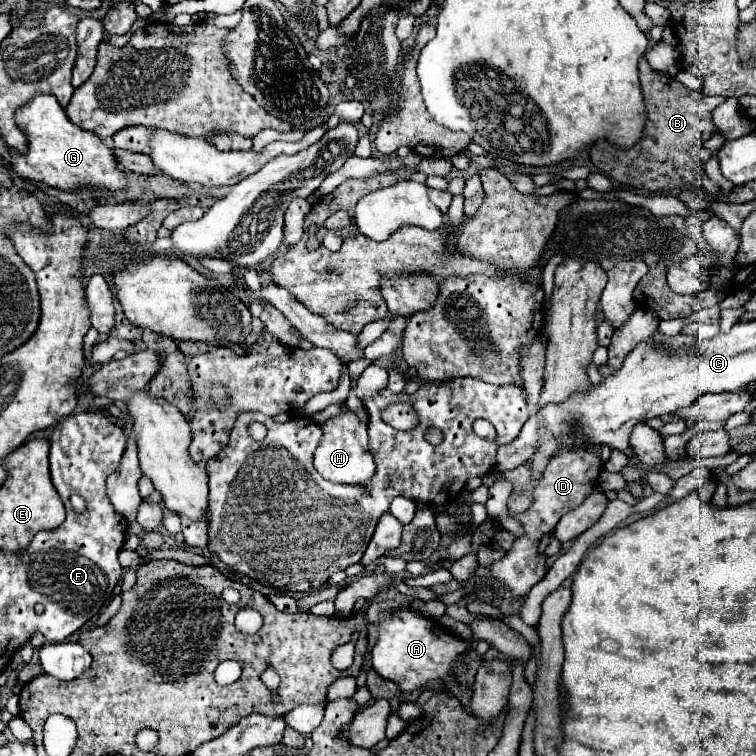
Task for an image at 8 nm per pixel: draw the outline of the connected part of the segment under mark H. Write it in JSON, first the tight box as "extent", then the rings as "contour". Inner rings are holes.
{"extent":[314,405,376,483],"contour":[[[342,405],[340,415],[328,419],[320,427],[322,427],[324,435],[314,453],[314,465],[316,465],[318,473],[332,483],[364,483],[364,481],[368,481],[372,477],[372,473],[376,471],[376,463],[368,449],[368,431],[366,431],[368,421],[358,419],[354,411],[350,411],[346,405]]]}

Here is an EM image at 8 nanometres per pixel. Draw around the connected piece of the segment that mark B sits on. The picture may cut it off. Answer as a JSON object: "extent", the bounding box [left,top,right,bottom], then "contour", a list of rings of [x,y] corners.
{"extent":[590,57,726,197],"contour":[[[646,57],[640,59],[640,85],[642,85],[642,95],[648,109],[648,121],[646,121],[642,141],[628,151],[616,151],[606,143],[596,143],[590,149],[592,163],[602,173],[616,179],[618,183],[624,183],[648,193],[674,193],[680,189],[694,187],[702,195],[710,197],[698,185],[700,169],[704,169],[704,163],[696,155],[694,141],[704,141],[704,137],[708,137],[714,125],[712,111],[726,99],[720,95],[710,97],[704,93],[690,91],[674,77],[652,71]]]}

